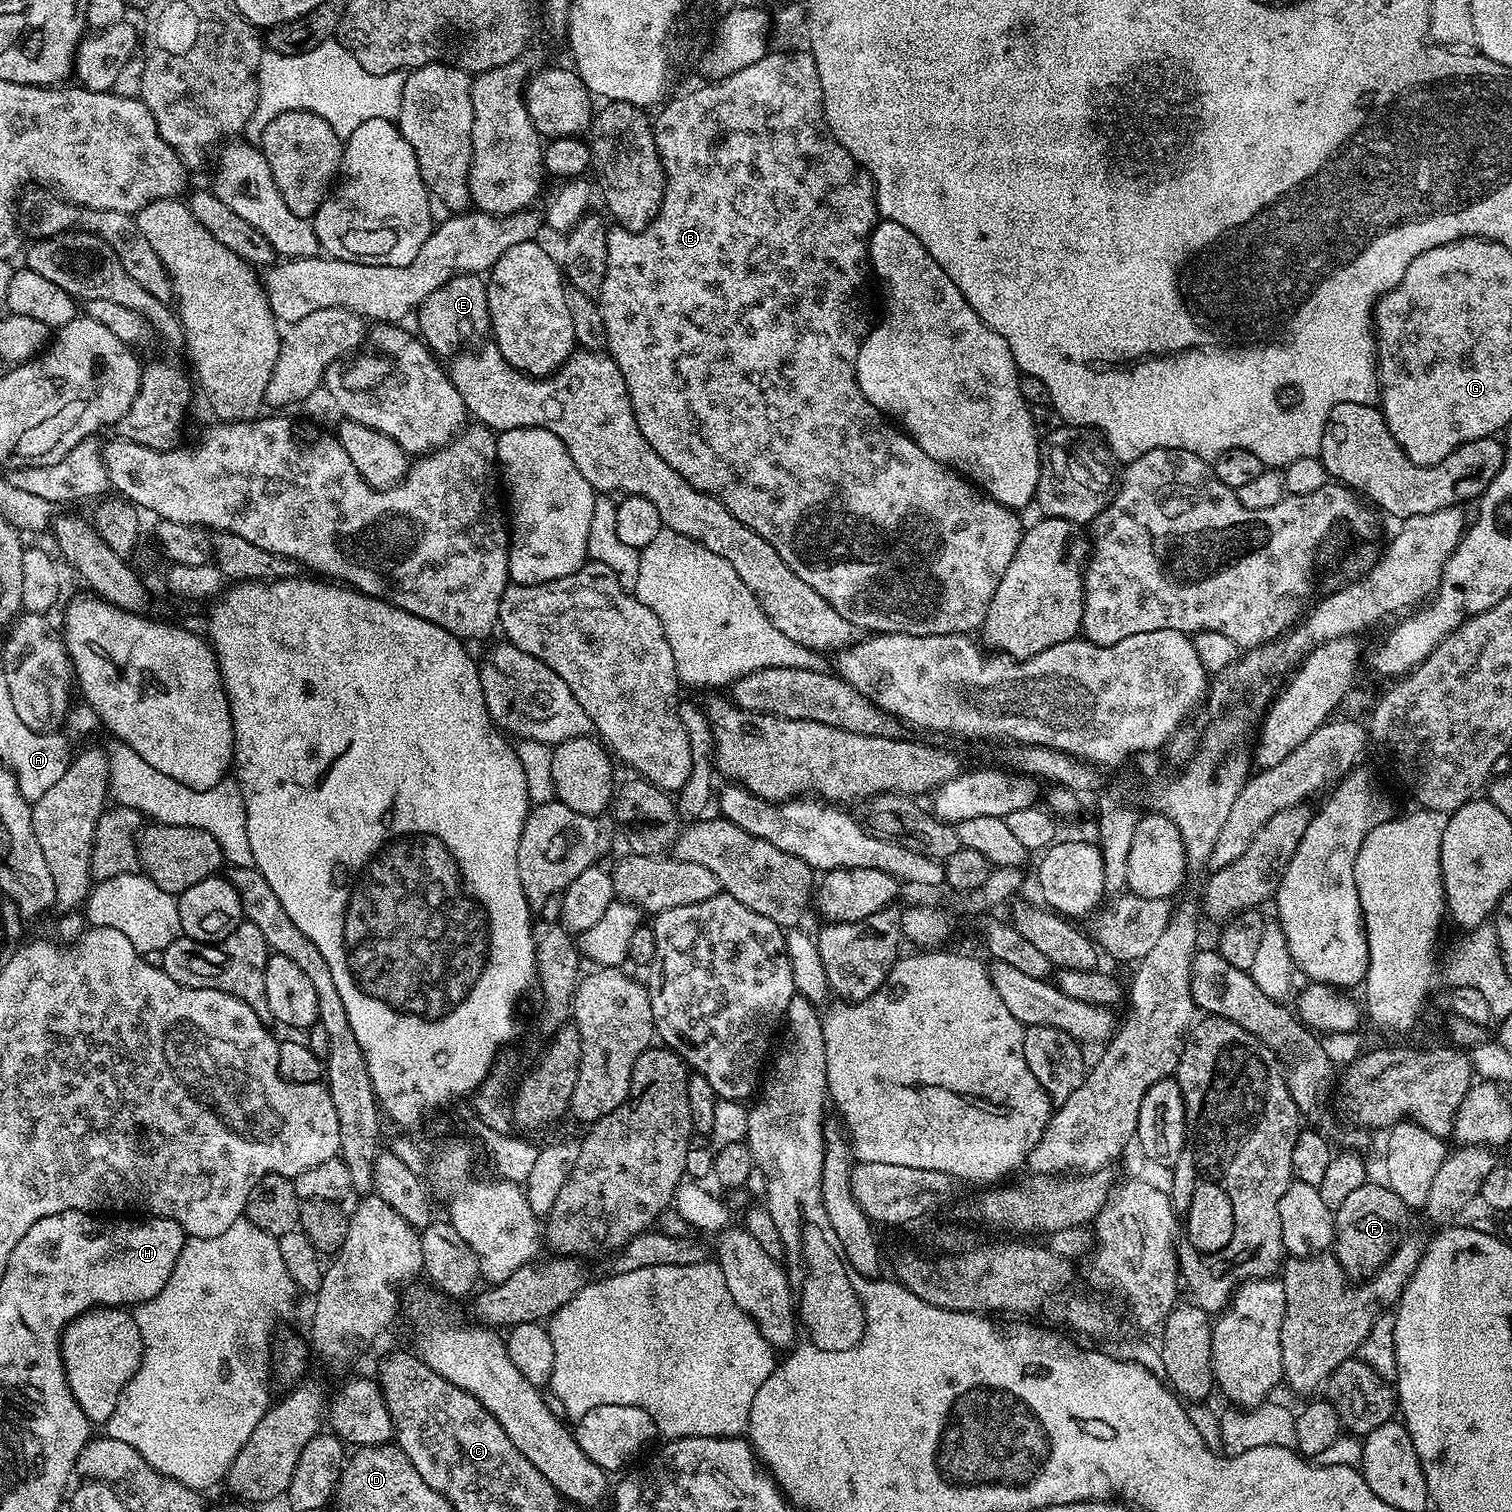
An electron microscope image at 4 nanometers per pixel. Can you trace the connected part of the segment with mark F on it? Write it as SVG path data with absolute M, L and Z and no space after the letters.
M1372 1183L1358 1186L1358 1190L1354 1190L1346 1197L1346 1202L1334 1210L1334 1255L1345 1273L1352 1278L1367 1278L1379 1270L1392 1257L1392 1251L1405 1235L1404 1223L1408 1220L1409 1209L1389 1187L1383 1183Z

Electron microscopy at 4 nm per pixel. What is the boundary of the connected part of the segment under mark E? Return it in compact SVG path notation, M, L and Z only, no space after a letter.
M480 274L455 276L454 279L438 286L418 309L420 315L419 335L437 357L448 358L467 349L475 340L483 341L489 335L488 285Z

